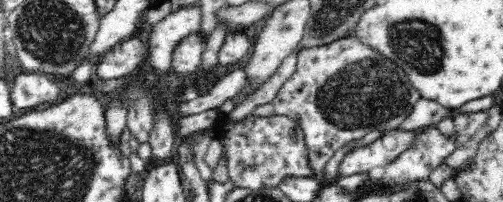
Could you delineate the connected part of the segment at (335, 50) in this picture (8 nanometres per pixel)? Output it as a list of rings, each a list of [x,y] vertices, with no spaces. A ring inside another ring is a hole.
[[[353,34],[328,45],[300,50],[293,76],[277,91],[271,104],[275,115],[293,119],[301,127],[311,151],[310,162],[318,173],[337,150],[353,139],[361,138],[371,130],[385,132],[401,126],[421,97],[419,89],[413,87],[399,65]]]

